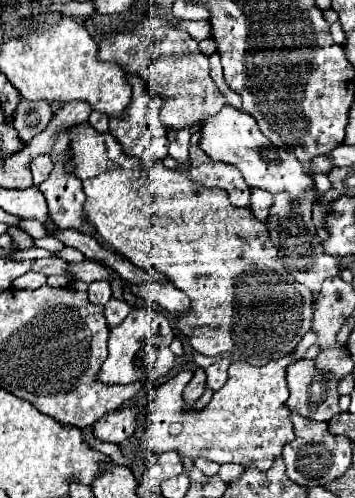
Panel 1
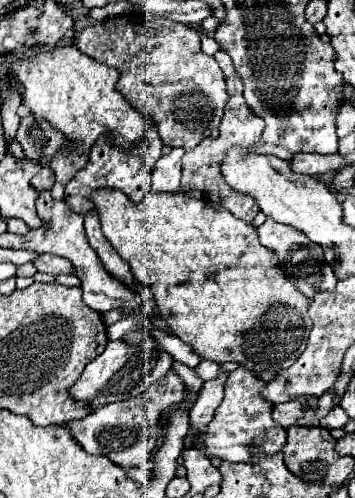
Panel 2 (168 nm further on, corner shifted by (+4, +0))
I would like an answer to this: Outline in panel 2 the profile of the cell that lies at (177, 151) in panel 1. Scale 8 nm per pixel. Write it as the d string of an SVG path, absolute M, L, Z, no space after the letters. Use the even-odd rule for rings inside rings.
M173 148L169 154L161 156L153 170L153 182L151 192L167 192L177 194L179 192L179 180L181 180L181 156L185 152L181 148Z

